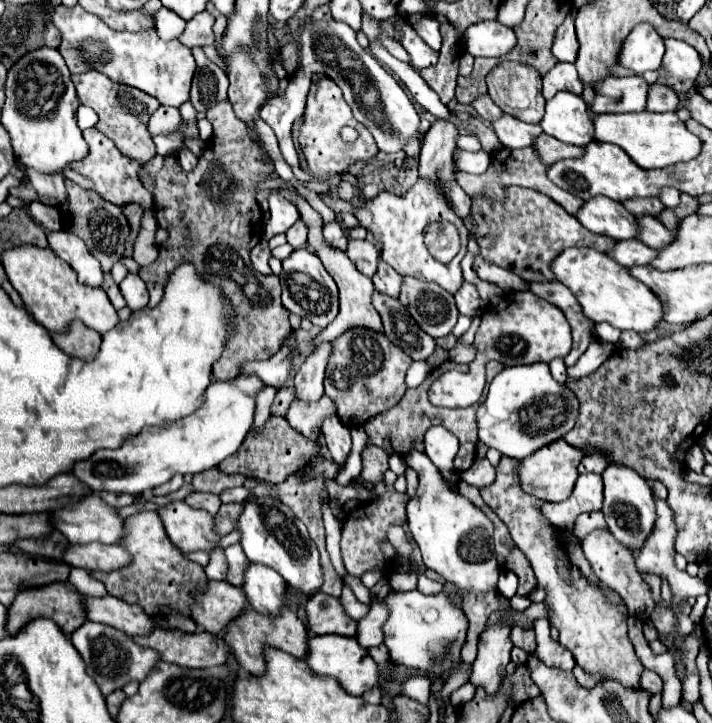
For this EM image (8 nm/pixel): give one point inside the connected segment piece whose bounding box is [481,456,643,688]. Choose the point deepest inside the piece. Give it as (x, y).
(595, 630)

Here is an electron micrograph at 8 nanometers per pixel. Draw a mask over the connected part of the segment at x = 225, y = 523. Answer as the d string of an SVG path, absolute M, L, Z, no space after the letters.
M243 502L241 504L223 504L215 516L215 524L217 524L217 532L221 536L233 532L237 528L237 520L239 520L239 512L243 510Z

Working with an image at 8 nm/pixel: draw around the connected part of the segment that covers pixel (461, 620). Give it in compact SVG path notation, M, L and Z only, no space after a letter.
M419 590L411 592L391 592L387 596L391 616L383 626L385 646L389 648L391 660L403 664L409 670L417 670L427 676L441 676L459 666L459 652L467 636L467 618L461 608L457 608L451 598L443 592L439 594L421 594Z

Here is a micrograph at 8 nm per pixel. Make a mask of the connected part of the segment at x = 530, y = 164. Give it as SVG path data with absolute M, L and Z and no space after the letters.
M521 148L521 150L509 150L505 160L503 160L503 150L497 150L491 154L491 166L489 166L489 172L481 174L481 176L467 176L467 174L461 174L459 178L459 186L471 196L487 196L489 200L501 200L501 194L505 188L509 186L523 186L523 188L531 188L531 190L537 190L549 198L553 198L557 204L561 204L569 214L575 214L581 206L583 206L583 200L579 200L577 196L561 190L559 186L551 184L551 180L547 178L547 166L539 160L539 154L535 152L535 148Z

